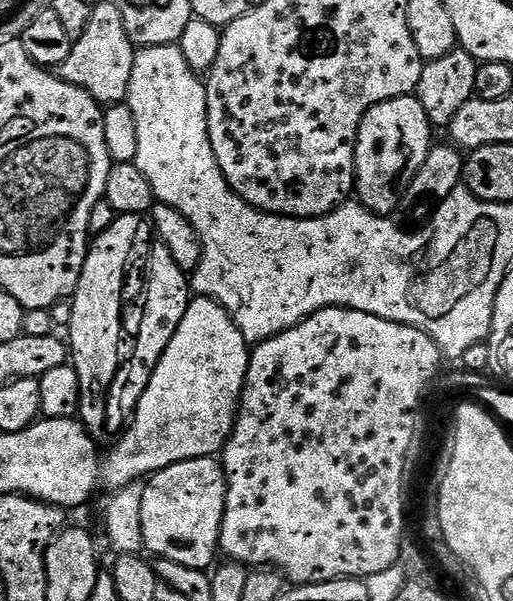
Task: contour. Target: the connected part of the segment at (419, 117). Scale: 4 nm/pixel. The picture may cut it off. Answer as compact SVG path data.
M415 95L399 96L398 98L387 100L386 102L382 102L378 106L371 108L362 118L362 122L360 123L360 131L356 133L356 186L354 192L358 197L359 203L363 204L365 208L369 208L371 212L375 212L377 216L391 217L393 215L392 211L394 211L395 208L399 209L401 207L408 187L412 182L414 182L415 176L426 162L427 154L431 151L434 145L432 132L434 132L434 126L426 118L426 110L422 110L422 102L418 102Z

